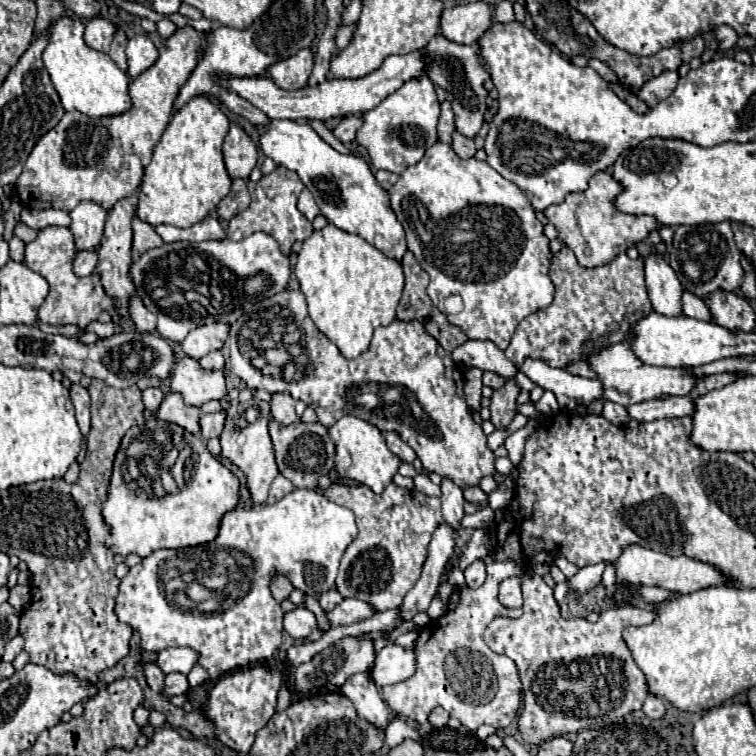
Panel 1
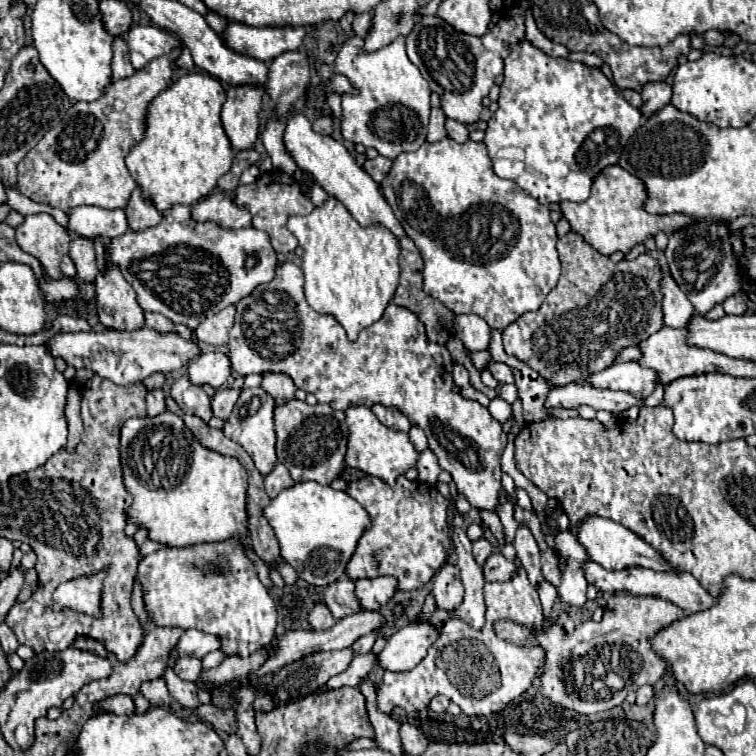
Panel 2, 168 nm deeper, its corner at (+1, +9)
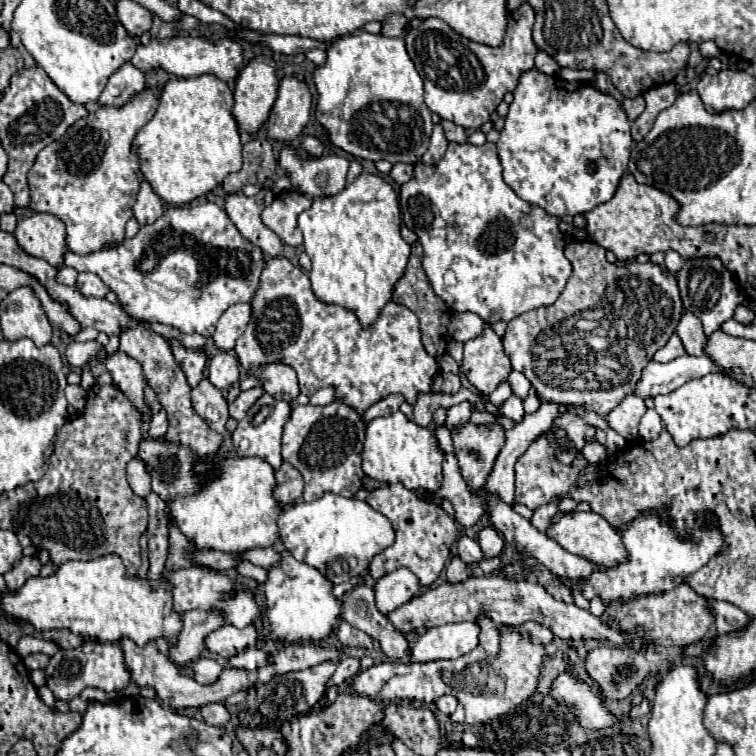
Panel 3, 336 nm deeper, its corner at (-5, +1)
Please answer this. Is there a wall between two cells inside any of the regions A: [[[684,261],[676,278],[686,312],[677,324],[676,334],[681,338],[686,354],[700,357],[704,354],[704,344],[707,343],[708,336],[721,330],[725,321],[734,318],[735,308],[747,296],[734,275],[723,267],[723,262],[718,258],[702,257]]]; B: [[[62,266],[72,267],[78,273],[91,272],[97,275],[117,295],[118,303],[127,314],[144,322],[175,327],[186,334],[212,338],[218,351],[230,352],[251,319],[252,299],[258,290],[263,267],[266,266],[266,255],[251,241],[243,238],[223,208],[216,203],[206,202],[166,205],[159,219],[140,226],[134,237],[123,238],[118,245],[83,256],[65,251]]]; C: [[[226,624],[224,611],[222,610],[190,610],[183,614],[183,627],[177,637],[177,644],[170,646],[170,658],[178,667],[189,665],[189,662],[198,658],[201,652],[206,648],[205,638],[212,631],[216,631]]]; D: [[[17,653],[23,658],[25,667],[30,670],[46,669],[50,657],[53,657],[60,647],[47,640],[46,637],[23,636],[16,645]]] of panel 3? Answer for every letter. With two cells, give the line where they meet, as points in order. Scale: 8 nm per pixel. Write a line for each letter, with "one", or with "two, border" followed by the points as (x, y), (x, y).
A: two, border (686, 312), (690, 311), (699, 319), (702, 330), (708, 335)
B: two, border (251, 302), (235, 302), (231, 304), (220, 315), (212, 337)
C: one
D: two, border (23, 658), (27, 654), (36, 652), (44, 653), (49, 658)

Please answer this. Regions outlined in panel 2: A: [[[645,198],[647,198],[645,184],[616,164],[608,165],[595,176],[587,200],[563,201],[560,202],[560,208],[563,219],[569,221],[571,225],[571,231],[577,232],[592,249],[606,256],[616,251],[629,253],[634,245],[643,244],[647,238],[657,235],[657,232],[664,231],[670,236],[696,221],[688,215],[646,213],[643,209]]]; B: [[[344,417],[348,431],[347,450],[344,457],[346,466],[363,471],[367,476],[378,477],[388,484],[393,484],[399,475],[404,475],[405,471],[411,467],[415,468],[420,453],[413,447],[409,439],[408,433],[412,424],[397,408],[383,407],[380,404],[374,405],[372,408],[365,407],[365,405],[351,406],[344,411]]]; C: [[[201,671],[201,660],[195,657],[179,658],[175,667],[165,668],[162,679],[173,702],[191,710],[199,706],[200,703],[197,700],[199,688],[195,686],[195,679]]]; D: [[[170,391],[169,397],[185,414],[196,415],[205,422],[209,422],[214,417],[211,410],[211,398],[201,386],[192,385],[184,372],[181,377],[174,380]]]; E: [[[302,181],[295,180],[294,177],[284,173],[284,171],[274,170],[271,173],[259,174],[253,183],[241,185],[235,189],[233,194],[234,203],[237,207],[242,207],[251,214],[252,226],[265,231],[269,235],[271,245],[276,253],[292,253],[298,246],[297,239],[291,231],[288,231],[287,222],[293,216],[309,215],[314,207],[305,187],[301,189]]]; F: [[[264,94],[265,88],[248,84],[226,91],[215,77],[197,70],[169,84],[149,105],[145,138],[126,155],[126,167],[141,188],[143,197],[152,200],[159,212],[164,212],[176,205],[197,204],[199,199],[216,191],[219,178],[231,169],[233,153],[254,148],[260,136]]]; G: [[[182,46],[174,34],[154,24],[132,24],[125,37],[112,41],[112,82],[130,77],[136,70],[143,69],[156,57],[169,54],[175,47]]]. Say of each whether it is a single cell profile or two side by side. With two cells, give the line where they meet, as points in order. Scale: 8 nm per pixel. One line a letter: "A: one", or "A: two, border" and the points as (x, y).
A: one
B: two, border (372, 408), (372, 412), (389, 428), (404, 431), (407, 434)
C: two, border (172, 668), (182, 679), (194, 682)
D: one
E: one
F: two, border (226, 91), (225, 100), (220, 110), (220, 121), (233, 152)
G: two, border (125, 37), (129, 59), (135, 70)

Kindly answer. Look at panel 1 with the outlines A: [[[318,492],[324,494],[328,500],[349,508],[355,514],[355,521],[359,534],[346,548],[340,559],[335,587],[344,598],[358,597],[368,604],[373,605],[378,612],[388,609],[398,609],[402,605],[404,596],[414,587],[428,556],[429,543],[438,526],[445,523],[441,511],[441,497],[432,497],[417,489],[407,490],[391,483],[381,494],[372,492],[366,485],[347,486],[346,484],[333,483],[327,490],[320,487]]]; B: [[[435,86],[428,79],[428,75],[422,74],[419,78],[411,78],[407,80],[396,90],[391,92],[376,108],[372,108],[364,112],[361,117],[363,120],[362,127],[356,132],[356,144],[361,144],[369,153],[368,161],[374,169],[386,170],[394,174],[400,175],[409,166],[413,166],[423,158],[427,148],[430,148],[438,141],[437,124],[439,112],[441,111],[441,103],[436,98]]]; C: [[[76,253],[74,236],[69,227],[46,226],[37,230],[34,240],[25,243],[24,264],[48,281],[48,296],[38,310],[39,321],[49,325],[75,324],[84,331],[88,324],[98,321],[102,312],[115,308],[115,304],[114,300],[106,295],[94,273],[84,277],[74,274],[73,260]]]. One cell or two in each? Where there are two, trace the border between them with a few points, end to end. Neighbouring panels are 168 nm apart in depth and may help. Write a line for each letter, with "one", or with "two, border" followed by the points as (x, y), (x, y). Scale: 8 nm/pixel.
A: one
B: one
C: one

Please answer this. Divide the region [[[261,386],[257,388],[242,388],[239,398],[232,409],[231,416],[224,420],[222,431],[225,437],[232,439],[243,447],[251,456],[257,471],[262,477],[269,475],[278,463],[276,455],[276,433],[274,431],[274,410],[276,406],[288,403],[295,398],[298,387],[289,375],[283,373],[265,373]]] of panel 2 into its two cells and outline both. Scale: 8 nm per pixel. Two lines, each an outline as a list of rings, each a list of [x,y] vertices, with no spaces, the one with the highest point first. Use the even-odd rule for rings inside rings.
[[[265,373],[262,377],[263,381],[260,387],[271,394],[275,401],[275,406],[296,399],[295,391],[297,391],[298,387],[293,383],[289,375],[284,375],[283,373]]]
[[[262,387],[242,388],[239,398],[232,409],[231,416],[224,420],[222,431],[225,437],[232,439],[243,447],[244,451],[251,456],[257,471],[262,477],[269,475],[278,463],[276,455],[276,433],[274,431],[275,401],[271,394]]]

